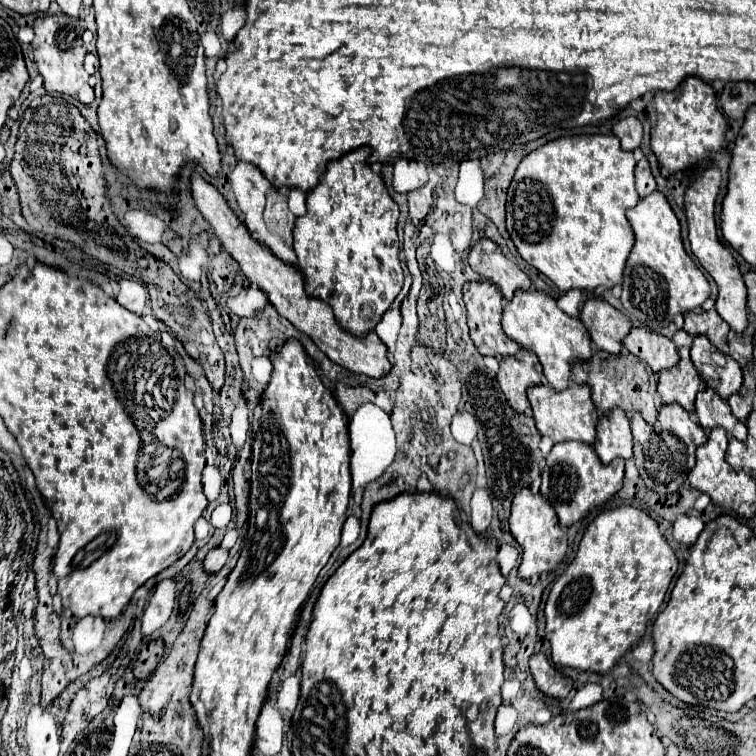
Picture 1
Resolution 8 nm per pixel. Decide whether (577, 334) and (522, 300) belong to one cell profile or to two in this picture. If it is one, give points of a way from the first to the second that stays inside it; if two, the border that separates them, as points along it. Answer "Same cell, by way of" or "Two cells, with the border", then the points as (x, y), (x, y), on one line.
Same cell, by way of (557, 328)

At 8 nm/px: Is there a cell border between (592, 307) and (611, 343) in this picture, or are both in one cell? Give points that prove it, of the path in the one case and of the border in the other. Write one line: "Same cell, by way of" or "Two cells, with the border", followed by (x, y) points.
Same cell, by way of (596, 334)

